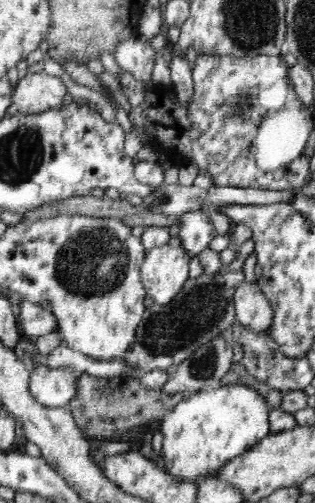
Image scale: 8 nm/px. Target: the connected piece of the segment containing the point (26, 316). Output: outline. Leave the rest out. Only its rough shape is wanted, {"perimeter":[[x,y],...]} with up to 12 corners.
{"perimeter":[[26,300],[20,304],[23,334],[42,337],[58,331],[52,312]]}

